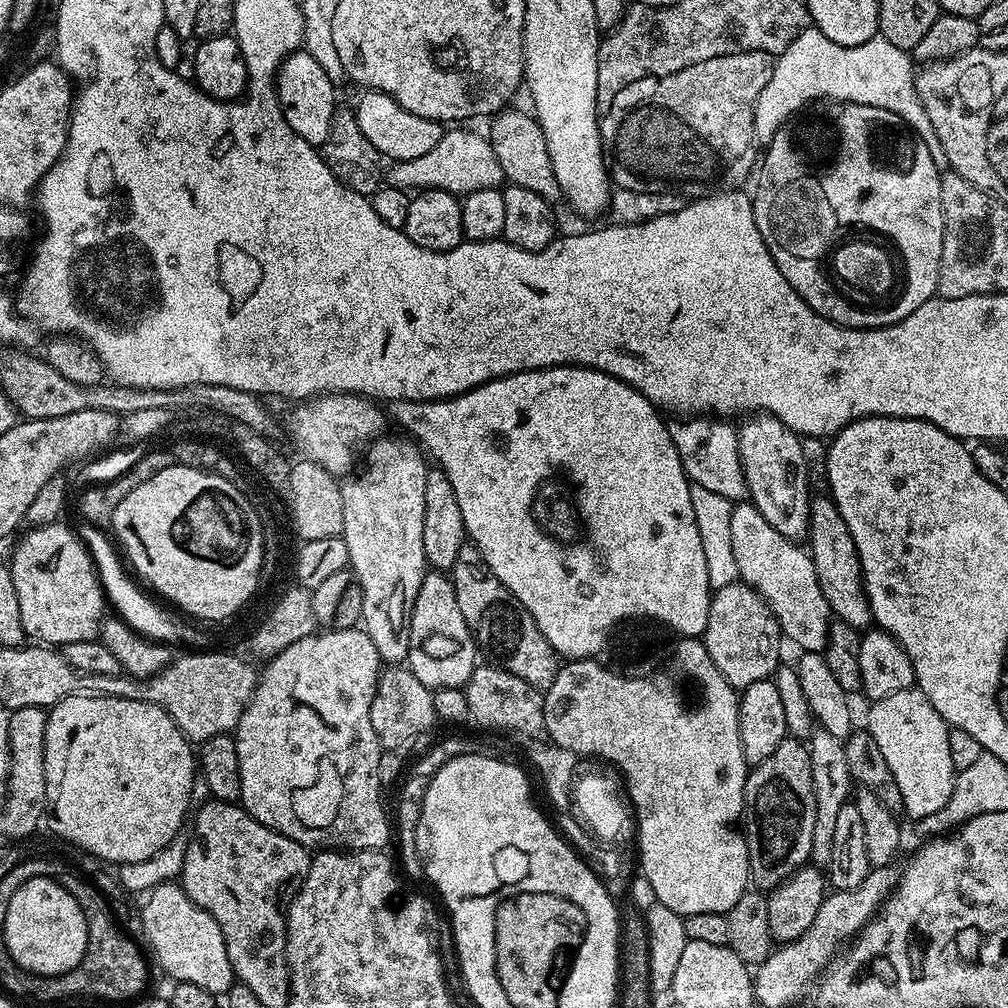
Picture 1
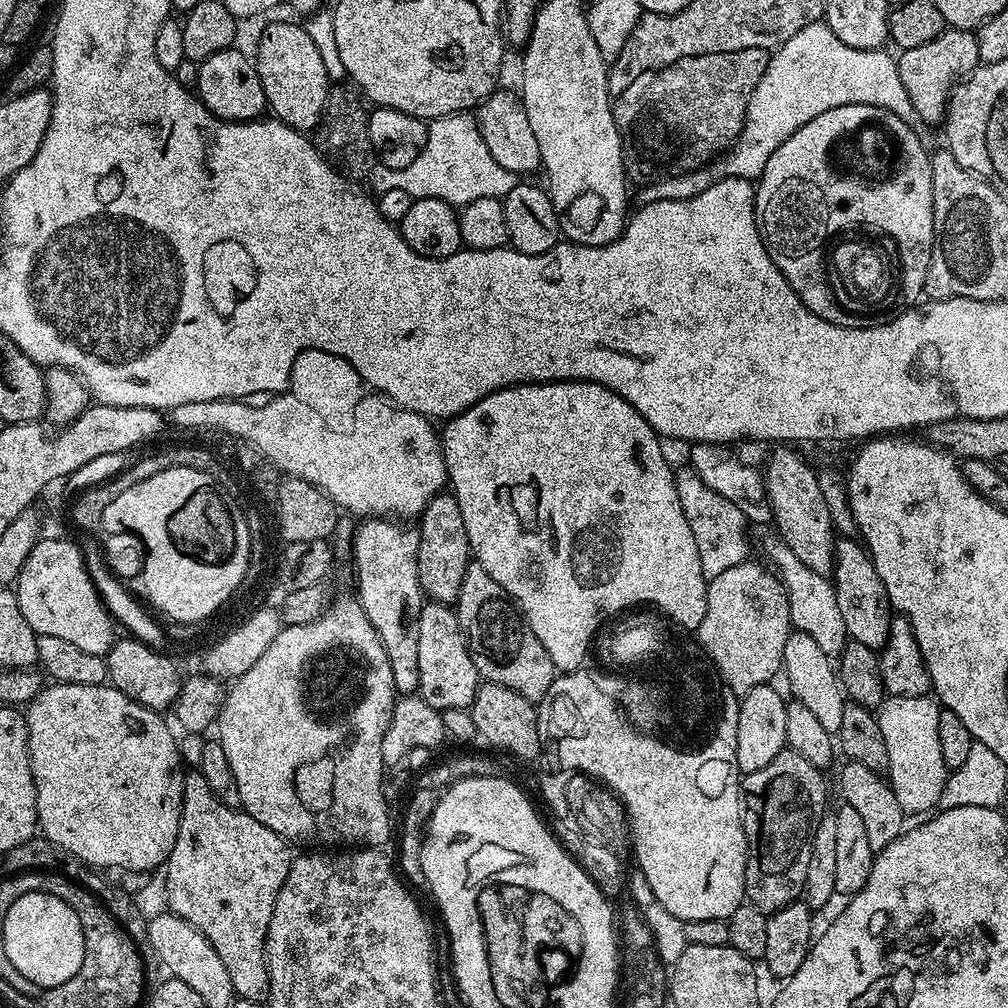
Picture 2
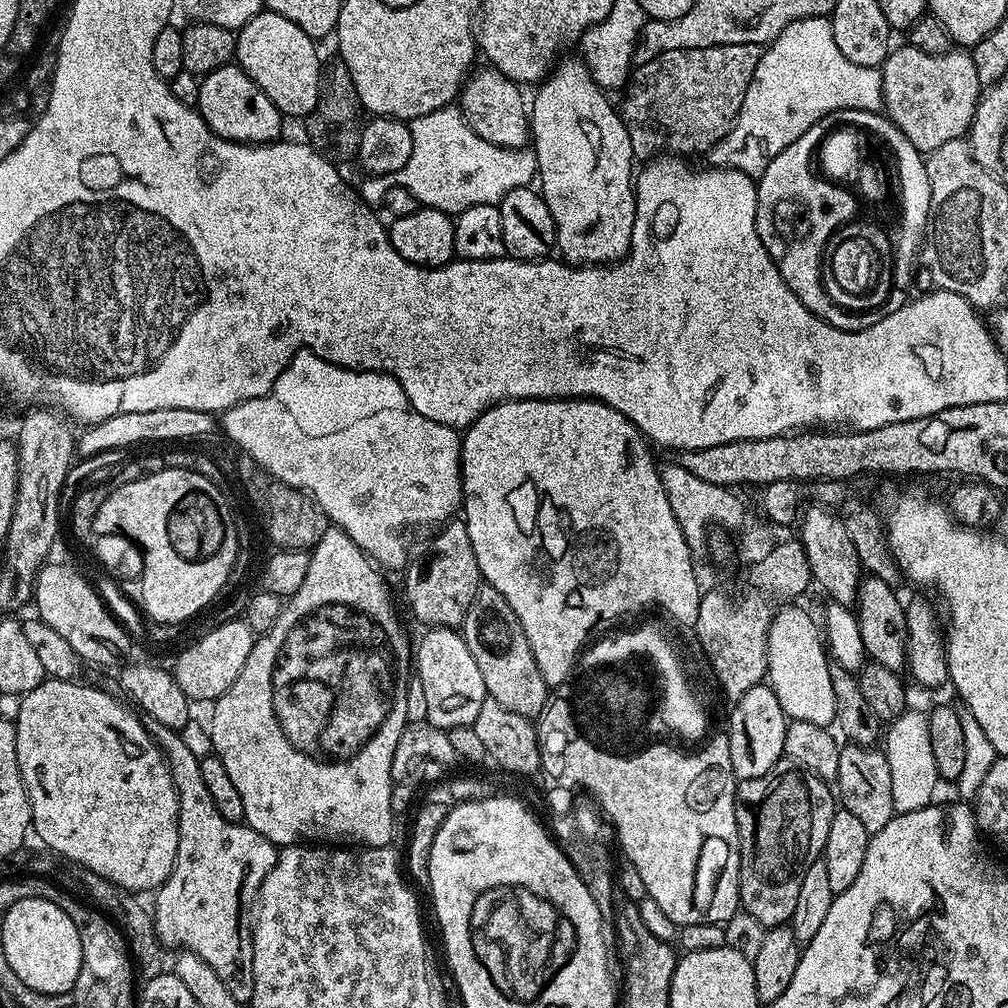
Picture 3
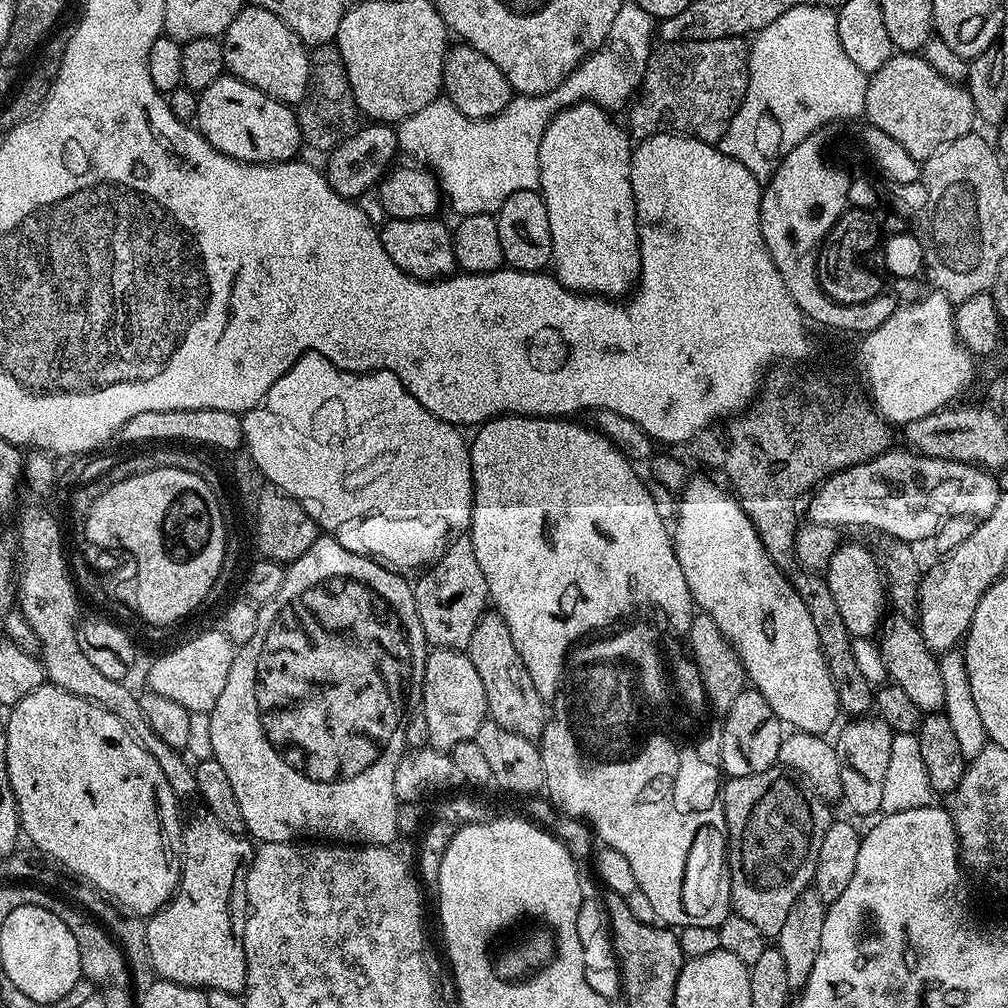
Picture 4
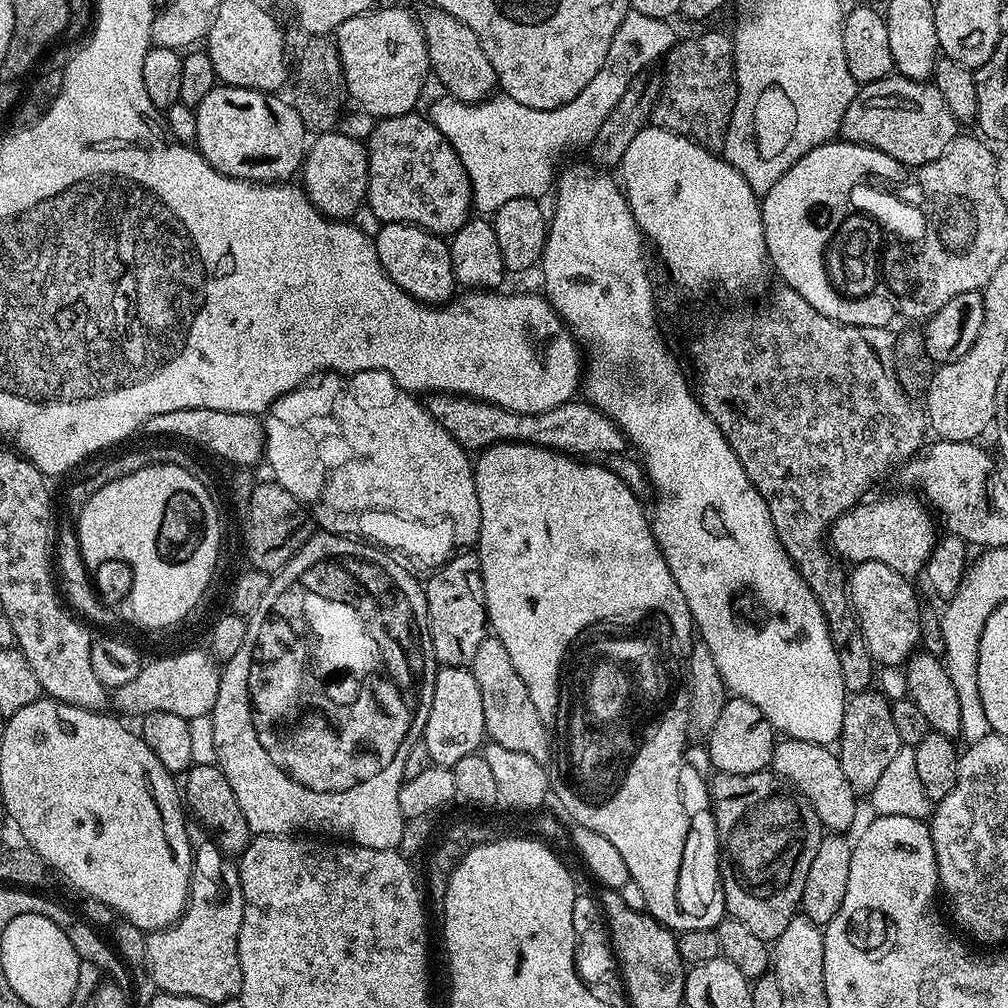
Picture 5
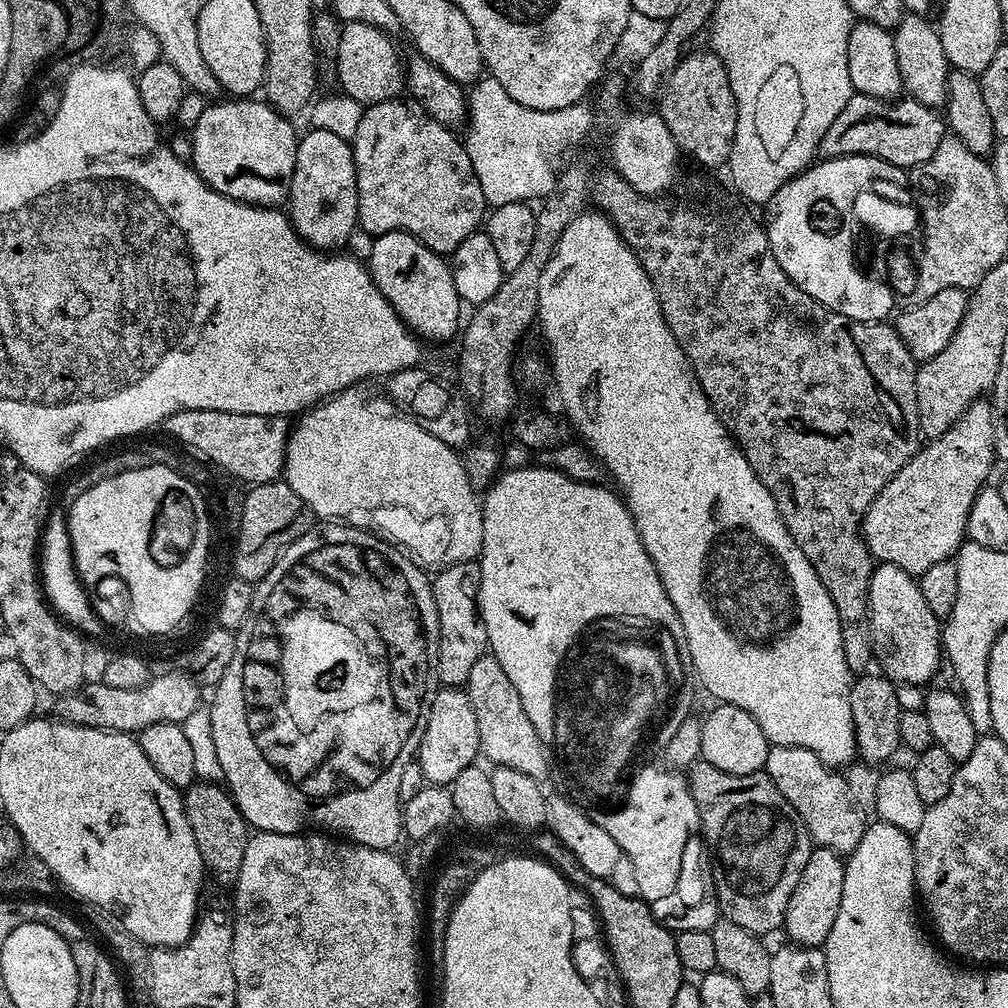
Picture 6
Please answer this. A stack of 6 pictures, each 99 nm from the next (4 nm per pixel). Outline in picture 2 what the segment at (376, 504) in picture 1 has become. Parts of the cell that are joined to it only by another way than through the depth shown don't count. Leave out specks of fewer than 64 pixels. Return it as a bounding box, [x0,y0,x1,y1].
[350,518,426,694]

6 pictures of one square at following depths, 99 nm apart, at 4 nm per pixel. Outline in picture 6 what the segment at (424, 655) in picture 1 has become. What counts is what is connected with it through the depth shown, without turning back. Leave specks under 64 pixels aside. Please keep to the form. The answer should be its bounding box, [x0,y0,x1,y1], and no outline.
[418,687,480,786]

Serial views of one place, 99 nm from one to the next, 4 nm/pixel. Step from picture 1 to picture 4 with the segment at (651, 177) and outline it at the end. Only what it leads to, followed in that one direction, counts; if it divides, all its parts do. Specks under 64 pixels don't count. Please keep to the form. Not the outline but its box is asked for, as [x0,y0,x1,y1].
[627,36,749,145]

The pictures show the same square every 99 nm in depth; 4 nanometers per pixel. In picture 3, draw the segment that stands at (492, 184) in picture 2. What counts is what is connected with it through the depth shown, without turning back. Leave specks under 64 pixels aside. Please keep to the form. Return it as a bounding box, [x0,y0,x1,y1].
[414,107,537,214]

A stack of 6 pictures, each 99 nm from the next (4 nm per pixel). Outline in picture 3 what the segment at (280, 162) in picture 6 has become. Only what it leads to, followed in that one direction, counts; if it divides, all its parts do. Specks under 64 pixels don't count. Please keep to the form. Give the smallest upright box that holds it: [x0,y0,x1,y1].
[194,64,281,144]

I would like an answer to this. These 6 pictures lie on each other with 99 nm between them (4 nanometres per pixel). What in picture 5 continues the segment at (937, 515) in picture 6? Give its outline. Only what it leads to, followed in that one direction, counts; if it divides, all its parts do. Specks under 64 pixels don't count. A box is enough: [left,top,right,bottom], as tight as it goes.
[831,494,938,578]

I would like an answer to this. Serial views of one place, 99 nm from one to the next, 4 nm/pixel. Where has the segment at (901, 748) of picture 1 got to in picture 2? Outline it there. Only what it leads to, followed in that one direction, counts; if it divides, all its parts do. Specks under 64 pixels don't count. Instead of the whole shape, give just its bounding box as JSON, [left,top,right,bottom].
[878,695,950,814]

